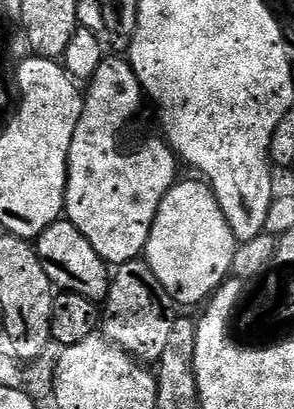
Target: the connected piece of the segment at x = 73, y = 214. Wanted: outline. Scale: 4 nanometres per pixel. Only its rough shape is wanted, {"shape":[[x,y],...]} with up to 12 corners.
{"shape":[[123,57],[86,88],[66,218],[108,265],[146,252],[180,178],[139,139],[143,86]]}

